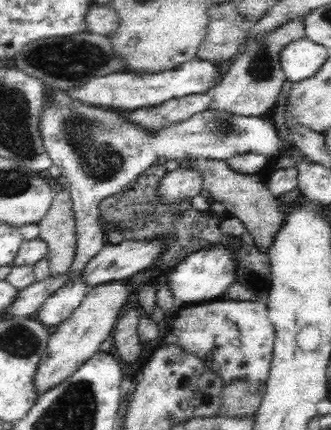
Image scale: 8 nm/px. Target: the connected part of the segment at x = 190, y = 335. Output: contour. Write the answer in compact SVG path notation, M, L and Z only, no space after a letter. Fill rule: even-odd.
M211 300L181 308L166 324L171 328L165 338L174 338L183 351L198 355L207 370L218 374L224 384L247 379L257 384L267 383L276 330L269 320L266 302Z

